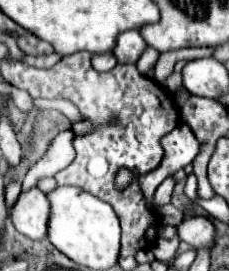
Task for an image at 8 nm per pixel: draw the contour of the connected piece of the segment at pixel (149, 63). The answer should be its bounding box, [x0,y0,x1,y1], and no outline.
[137,47,159,75]

